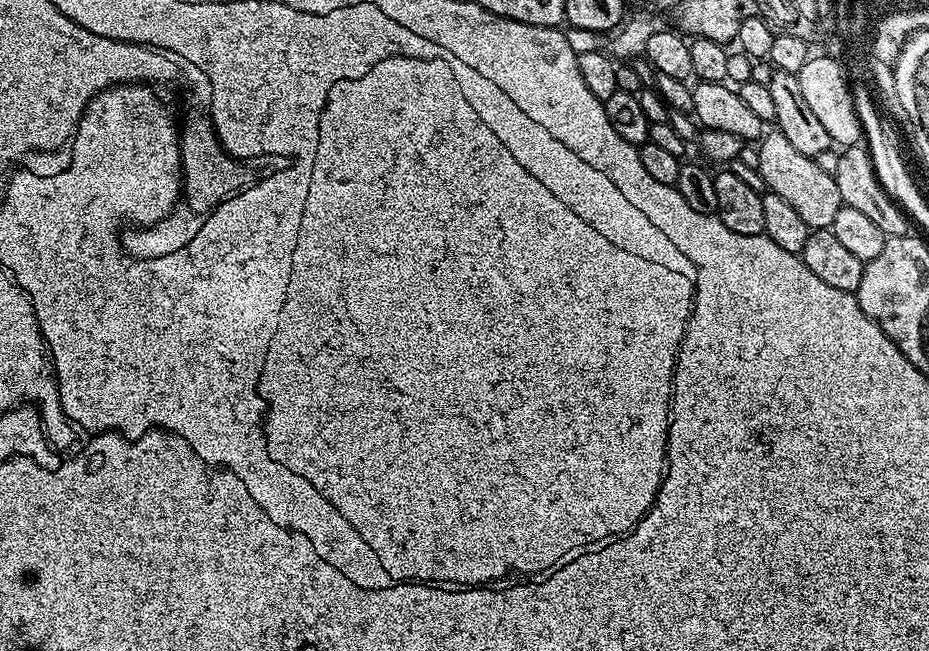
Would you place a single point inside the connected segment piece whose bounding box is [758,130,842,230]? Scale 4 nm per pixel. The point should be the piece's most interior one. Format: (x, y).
(795, 177)

